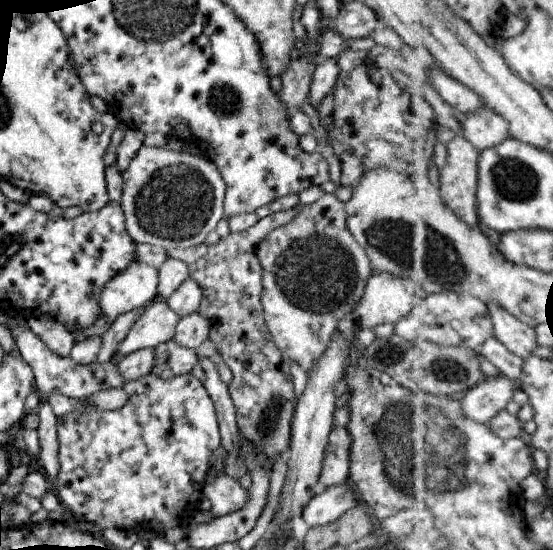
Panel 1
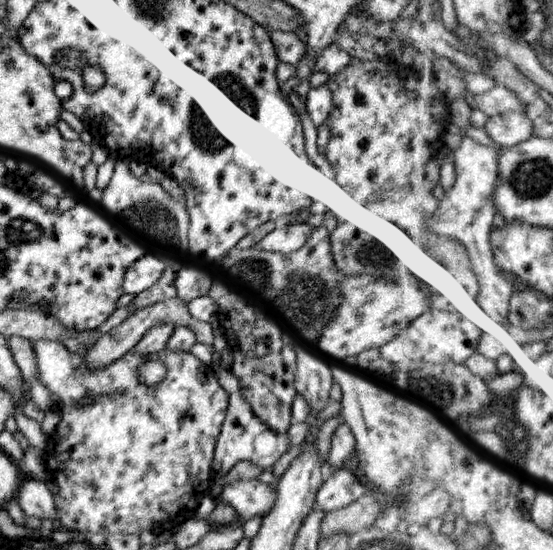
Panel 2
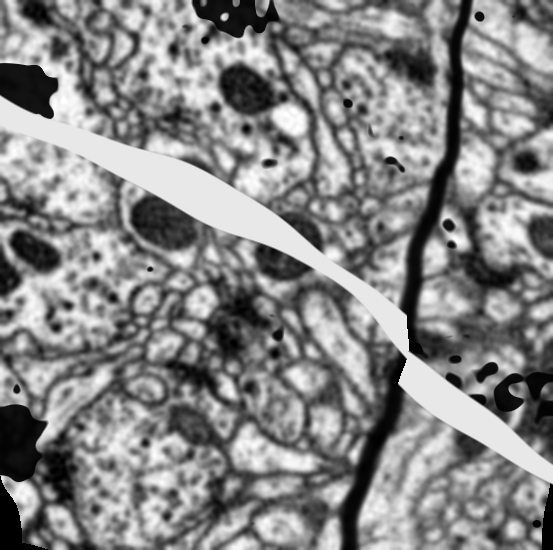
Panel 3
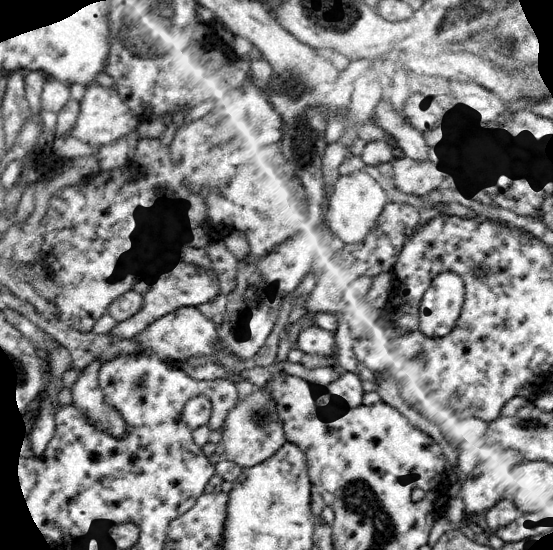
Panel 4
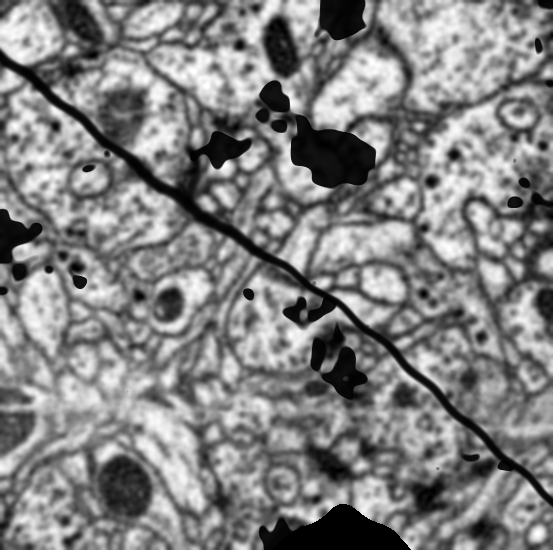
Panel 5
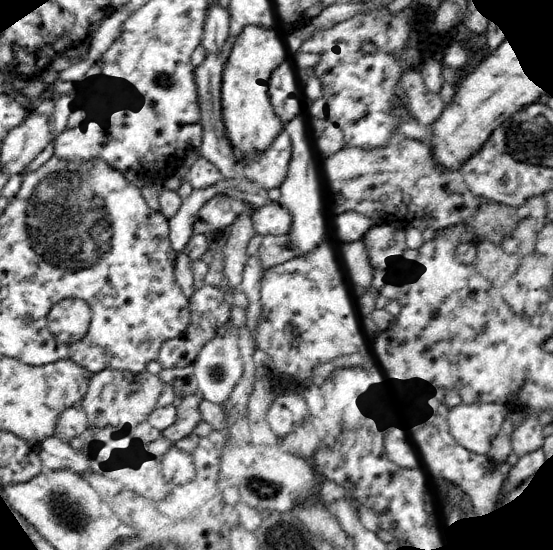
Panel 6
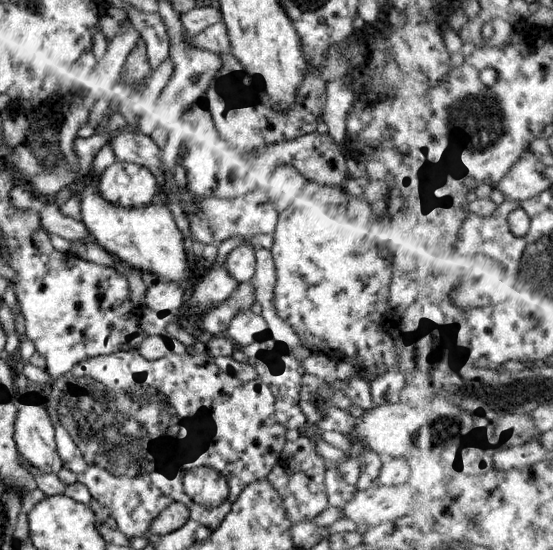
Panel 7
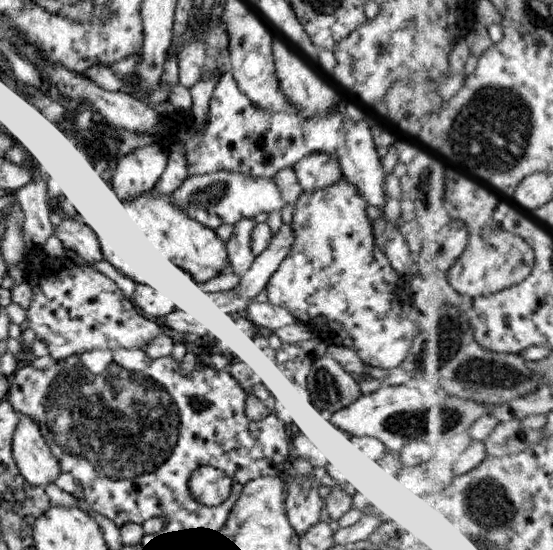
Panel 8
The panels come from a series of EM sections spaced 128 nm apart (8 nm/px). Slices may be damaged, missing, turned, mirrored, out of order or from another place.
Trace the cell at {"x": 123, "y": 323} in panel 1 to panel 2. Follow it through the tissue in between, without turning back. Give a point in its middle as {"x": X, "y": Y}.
{"x": 166, "y": 289}

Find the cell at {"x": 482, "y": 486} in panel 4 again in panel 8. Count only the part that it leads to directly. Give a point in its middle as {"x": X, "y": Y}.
{"x": 36, "y": 463}

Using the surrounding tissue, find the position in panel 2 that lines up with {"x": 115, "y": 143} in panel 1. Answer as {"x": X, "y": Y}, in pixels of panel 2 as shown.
{"x": 96, "y": 170}

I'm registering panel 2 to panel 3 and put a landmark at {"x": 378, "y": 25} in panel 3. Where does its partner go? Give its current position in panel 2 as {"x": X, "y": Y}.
{"x": 366, "y": 27}

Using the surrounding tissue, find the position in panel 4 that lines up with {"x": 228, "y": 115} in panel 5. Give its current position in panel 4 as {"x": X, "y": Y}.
{"x": 388, "y": 416}

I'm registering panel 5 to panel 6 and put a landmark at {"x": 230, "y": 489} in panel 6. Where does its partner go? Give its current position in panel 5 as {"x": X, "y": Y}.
{"x": 111, "y": 415}

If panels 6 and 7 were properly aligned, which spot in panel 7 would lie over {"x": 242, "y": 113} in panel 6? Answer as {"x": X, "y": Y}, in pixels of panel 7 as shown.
{"x": 123, "y": 232}

